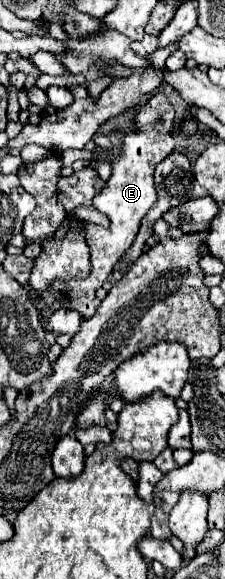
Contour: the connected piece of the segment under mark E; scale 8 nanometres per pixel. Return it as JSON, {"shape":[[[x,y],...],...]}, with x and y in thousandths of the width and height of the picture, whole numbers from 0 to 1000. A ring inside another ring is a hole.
{"shape":[[[693,161],[649,181],[604,185],[596,199],[596,226],[542,233],[542,257],[498,282],[498,306],[471,323],[418,340],[418,358],[489,375],[489,392],[427,392],[382,385],[373,406],[391,413],[391,427],[409,434],[409,472],[382,482],[311,482],[311,485],[240,485],[222,503],[258,513],[258,520],[293,534],[338,534],[364,547],[409,547],[427,541],[427,503],[471,489],[507,458],[533,451],[551,434],[596,420],[631,375],[693,351],[702,337],[684,326],[684,292],[693,285],[773,261],[773,188],[747,168]]]}

